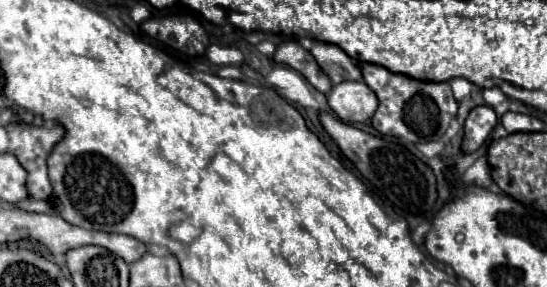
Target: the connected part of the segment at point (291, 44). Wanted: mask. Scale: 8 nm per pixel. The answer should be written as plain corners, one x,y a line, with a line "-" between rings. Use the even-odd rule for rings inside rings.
287,41
281,43
273,55
273,59
281,65
287,65
295,71
299,71
317,91
327,93
331,91
331,81
327,79
327,75
323,75
323,71
319,71
319,65
315,63
313,55
309,51
305,51
297,41

